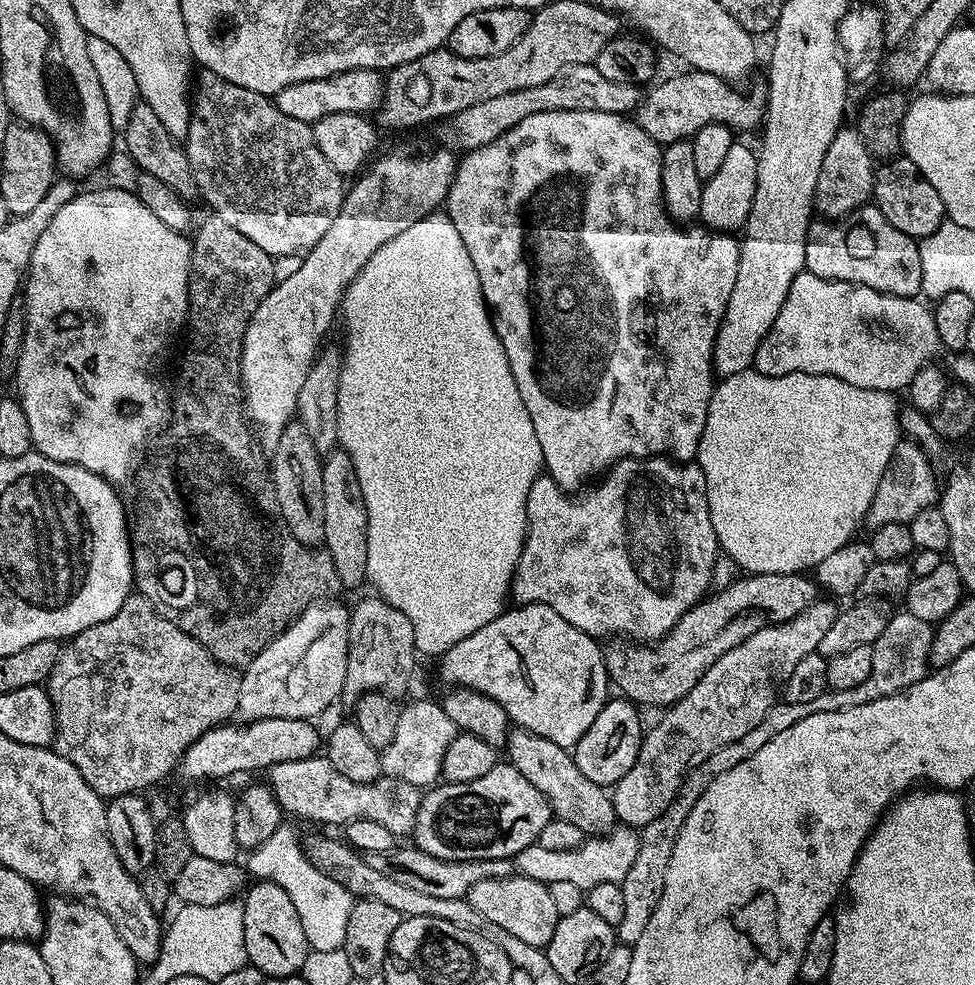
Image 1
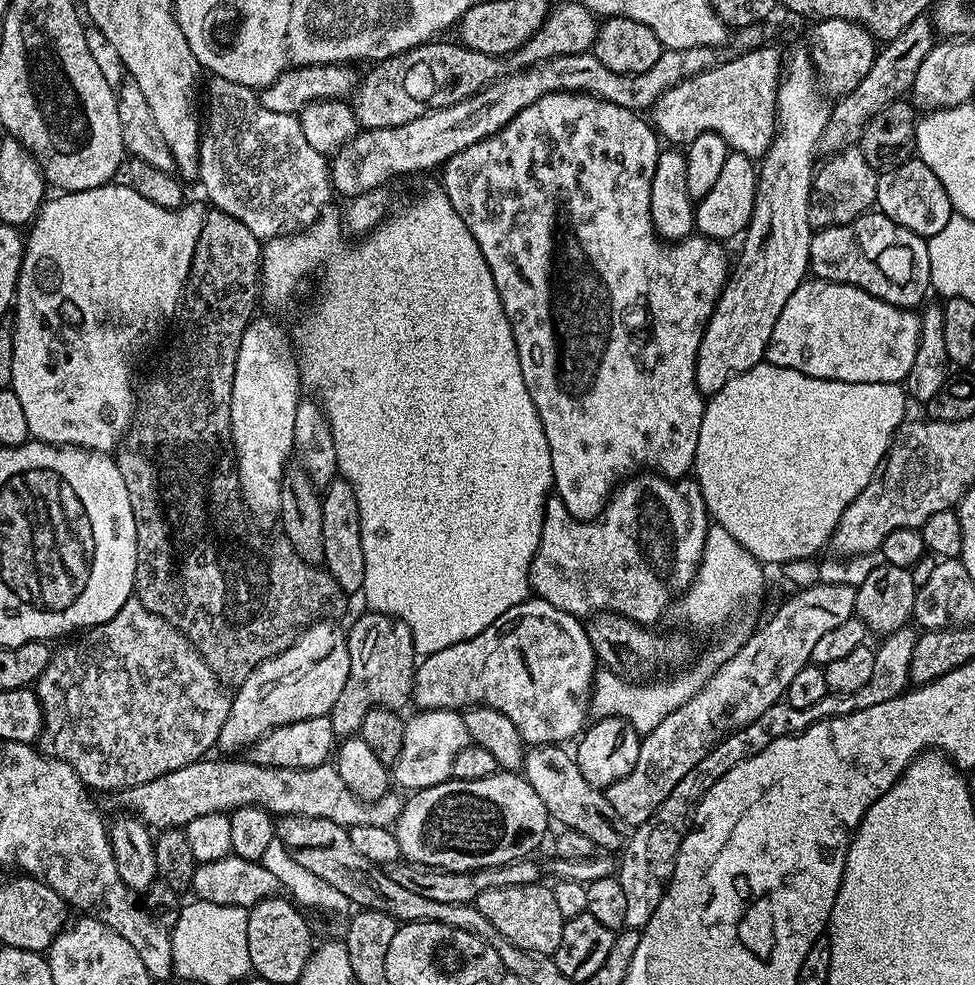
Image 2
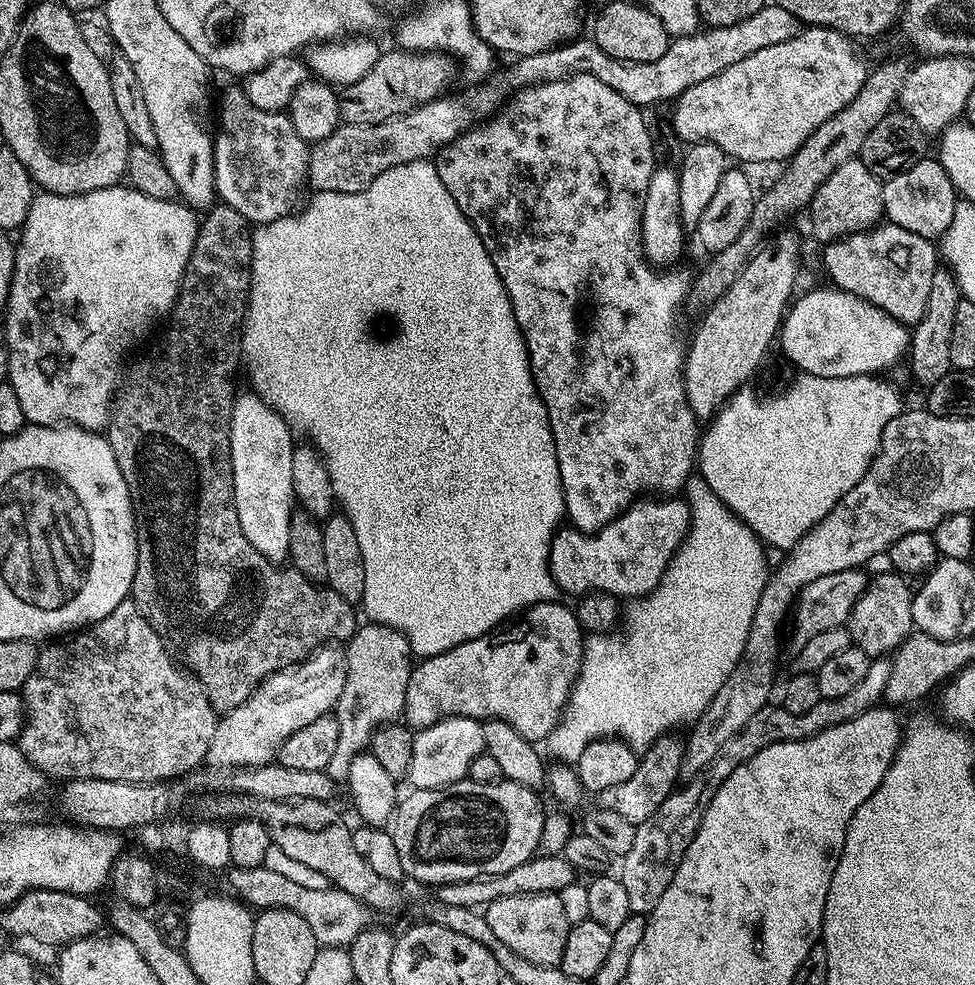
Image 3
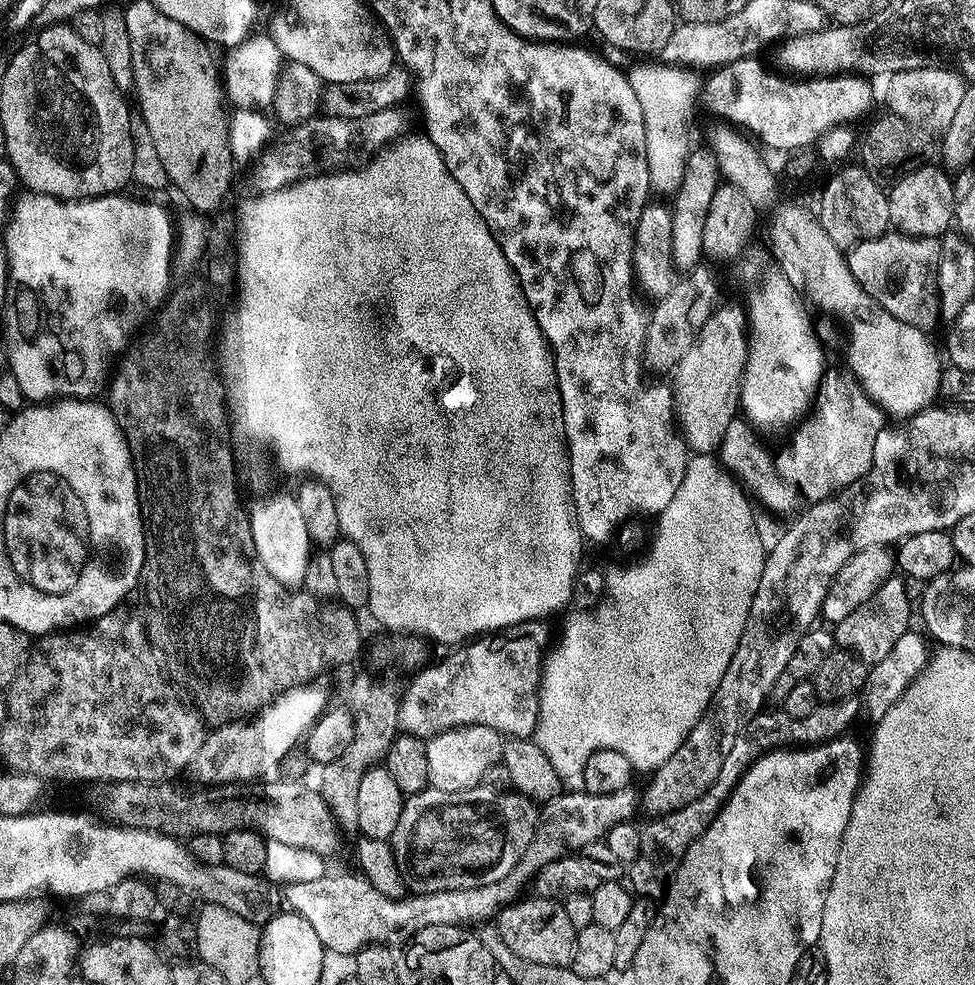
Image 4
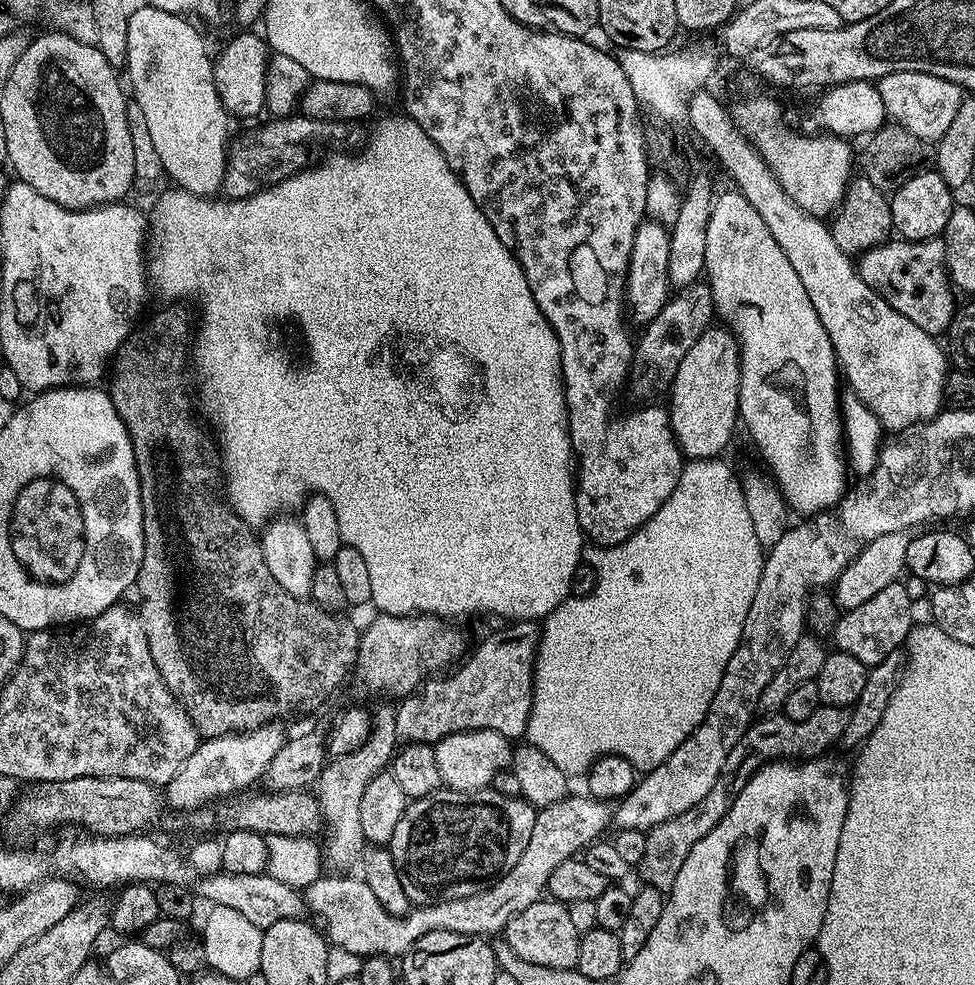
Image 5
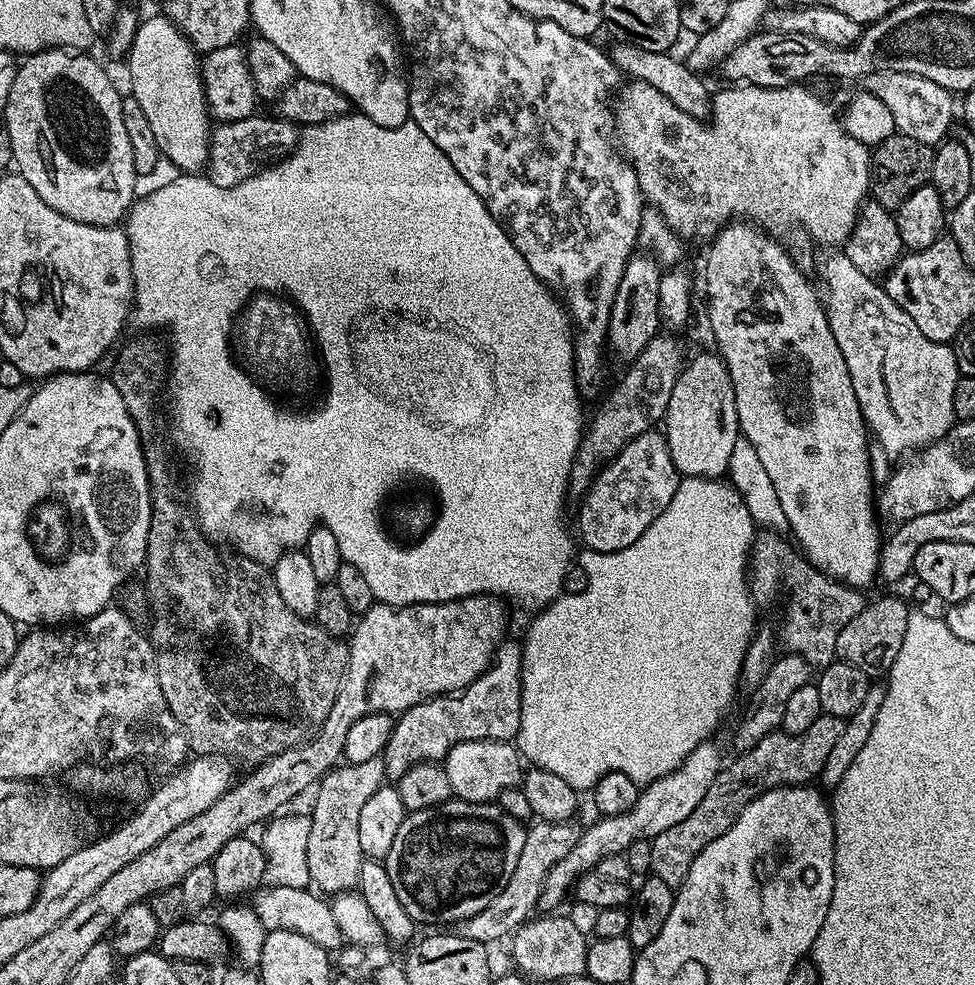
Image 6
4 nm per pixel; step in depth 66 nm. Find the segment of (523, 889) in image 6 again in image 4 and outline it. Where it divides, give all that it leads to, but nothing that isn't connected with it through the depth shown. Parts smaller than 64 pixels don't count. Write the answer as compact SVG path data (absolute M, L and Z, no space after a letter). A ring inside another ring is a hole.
M629 786L605 796L595 796L583 790L577 792L564 790L559 796L547 801L539 809L534 838L530 838L530 846L526 846L522 858L516 863L514 870L510 870L506 881L507 887L522 887L527 880L529 883L540 873L542 866L582 850L590 842L601 839L611 825L629 821L632 818L632 811L638 808L638 792L634 789L635 787Z

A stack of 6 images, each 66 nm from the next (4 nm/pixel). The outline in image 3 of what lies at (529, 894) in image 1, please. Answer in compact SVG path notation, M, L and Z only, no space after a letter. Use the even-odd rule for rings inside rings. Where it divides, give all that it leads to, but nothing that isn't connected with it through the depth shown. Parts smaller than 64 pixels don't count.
M539 892L529 896L500 896L494 902L490 902L483 909L482 914L494 930L496 937L501 942L506 942L514 954L522 954L526 962L534 962L538 966L556 966L559 965L562 958L562 950L566 950L566 938L568 937L569 923L566 913L562 910L562 898L558 892Z

